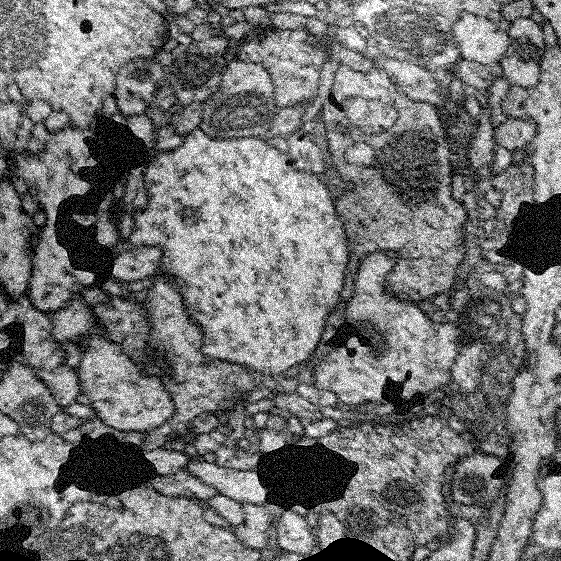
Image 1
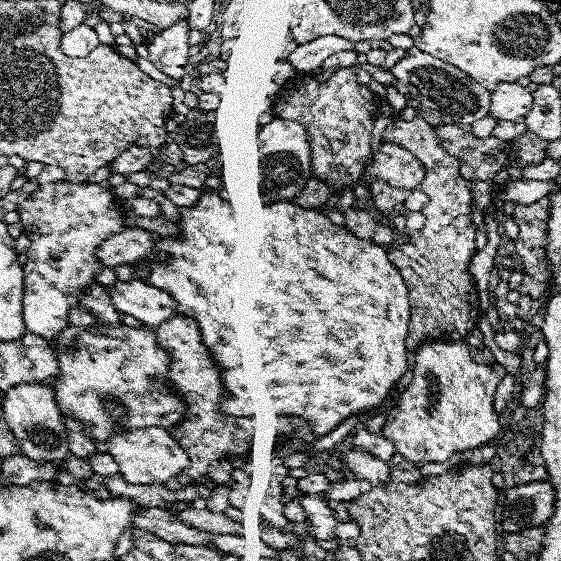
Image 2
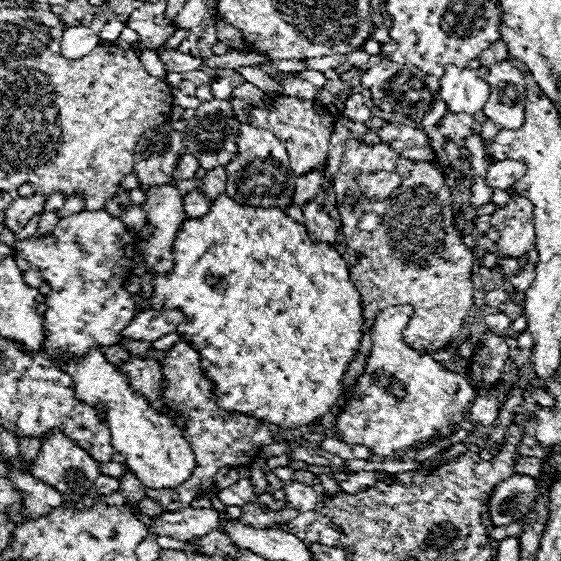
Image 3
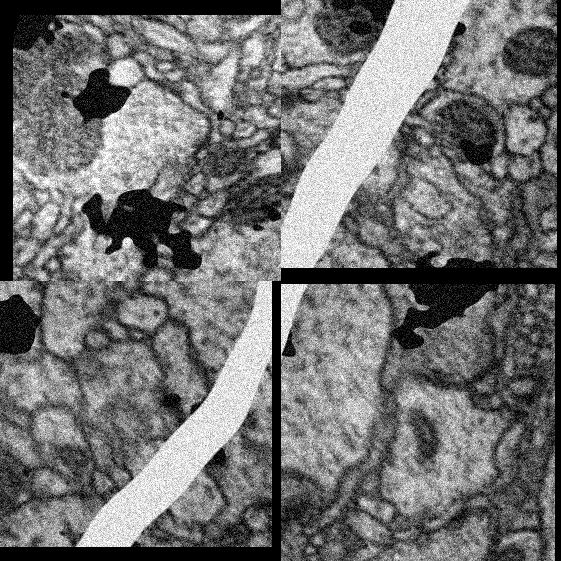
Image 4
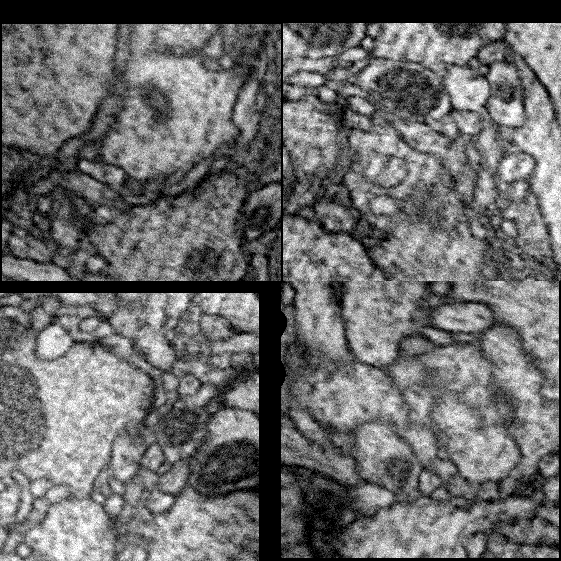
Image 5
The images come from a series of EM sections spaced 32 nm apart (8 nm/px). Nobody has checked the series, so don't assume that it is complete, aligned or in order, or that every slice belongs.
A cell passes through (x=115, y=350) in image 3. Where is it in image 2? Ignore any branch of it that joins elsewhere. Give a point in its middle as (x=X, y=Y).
(x=79, y=317)

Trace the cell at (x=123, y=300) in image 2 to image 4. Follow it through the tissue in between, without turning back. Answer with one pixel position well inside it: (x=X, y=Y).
(x=148, y=314)

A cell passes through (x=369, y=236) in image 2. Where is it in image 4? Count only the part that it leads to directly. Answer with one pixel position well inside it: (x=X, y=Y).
(x=374, y=233)

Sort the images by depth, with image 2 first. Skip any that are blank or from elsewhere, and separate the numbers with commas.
2, 4, 5, 1, 3

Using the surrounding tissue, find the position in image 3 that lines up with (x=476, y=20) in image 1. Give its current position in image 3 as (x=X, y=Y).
(x=459, y=73)

